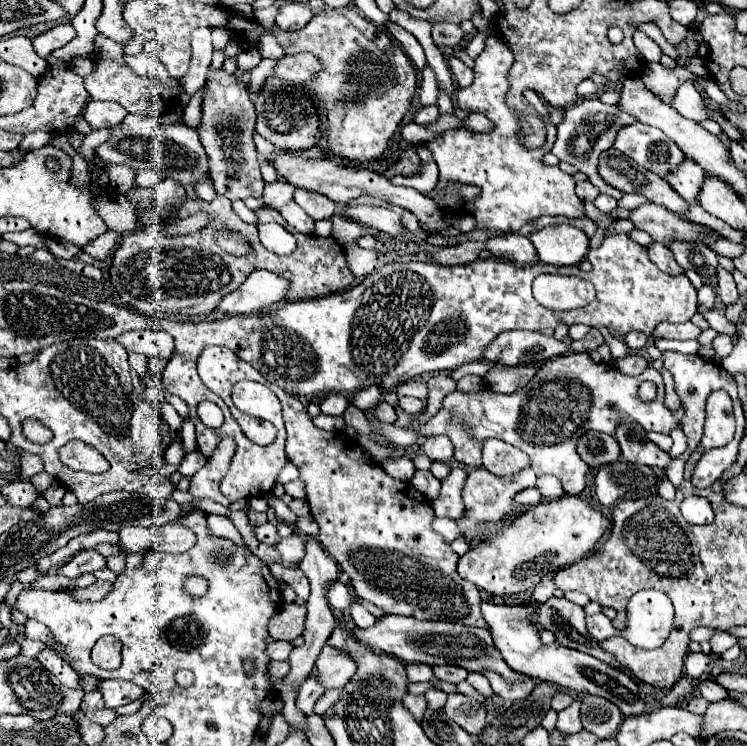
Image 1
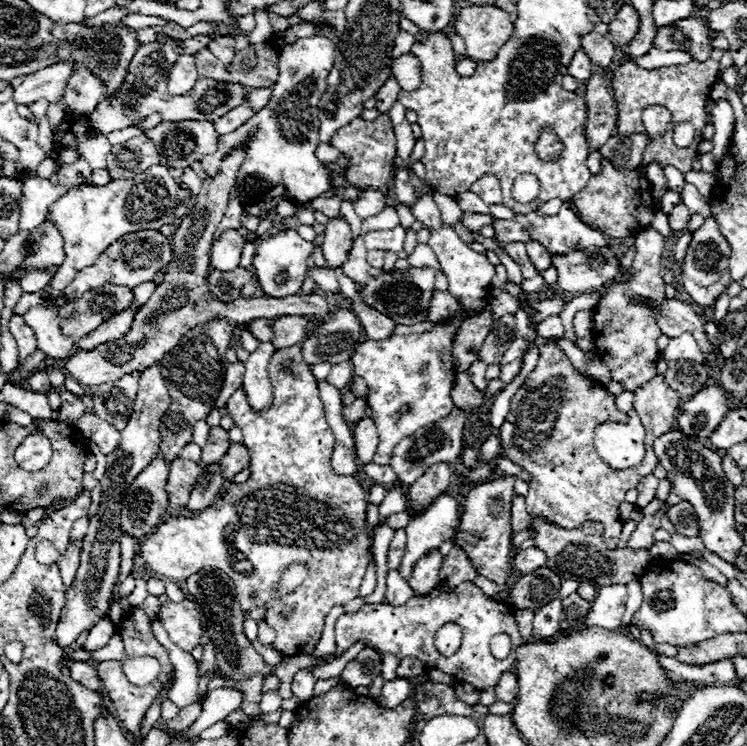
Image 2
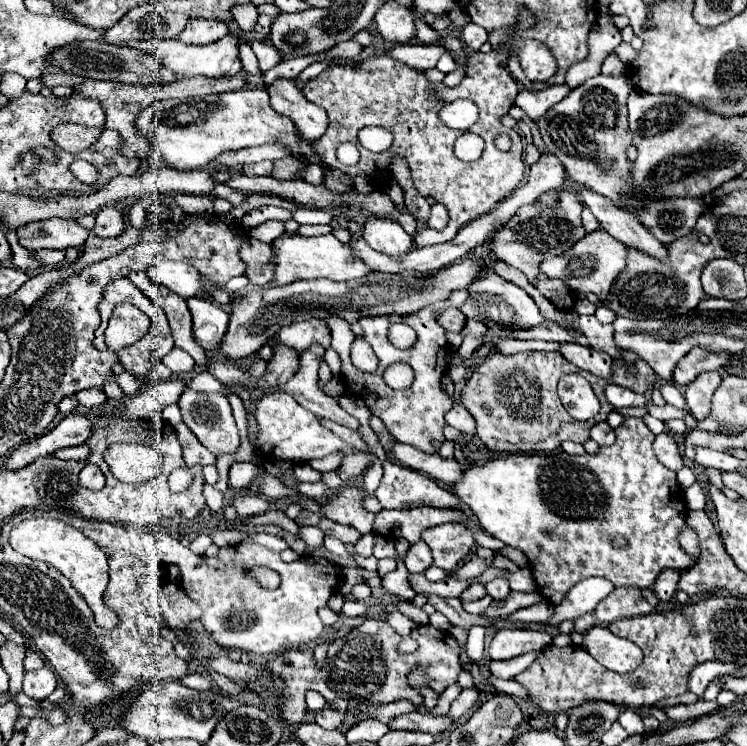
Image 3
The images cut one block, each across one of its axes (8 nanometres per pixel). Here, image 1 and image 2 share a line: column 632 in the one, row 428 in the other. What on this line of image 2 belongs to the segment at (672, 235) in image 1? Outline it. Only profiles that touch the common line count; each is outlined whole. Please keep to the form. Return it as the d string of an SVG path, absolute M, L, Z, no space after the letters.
M214 426L210 428L210 434L208 434L208 442L206 446L202 448L202 462L204 464L214 464L214 462L220 462L222 456L226 454L230 446L230 436L224 428L220 426Z

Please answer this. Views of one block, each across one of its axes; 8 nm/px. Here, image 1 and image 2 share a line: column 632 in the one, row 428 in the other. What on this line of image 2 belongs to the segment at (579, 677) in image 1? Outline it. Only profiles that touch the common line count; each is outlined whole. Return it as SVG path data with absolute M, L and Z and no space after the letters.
M708 386L682 404L678 426L686 436L710 436L730 410L728 396L720 386Z

